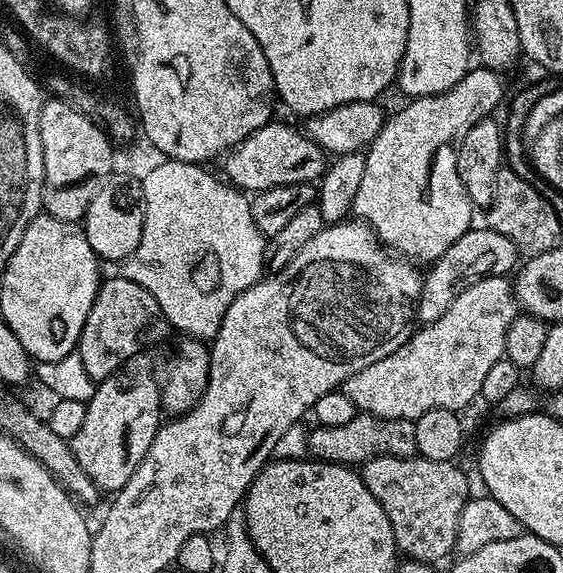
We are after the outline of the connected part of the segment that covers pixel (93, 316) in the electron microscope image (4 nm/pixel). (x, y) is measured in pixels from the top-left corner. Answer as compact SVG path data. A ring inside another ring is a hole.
M130 284L124 288L126 290L98 290L95 304L91 304L91 312L87 312L87 324L83 324L81 338L77 341L75 353L83 360L87 376L95 380L111 376L128 358L149 348L145 346L155 345L171 330L151 292Z

